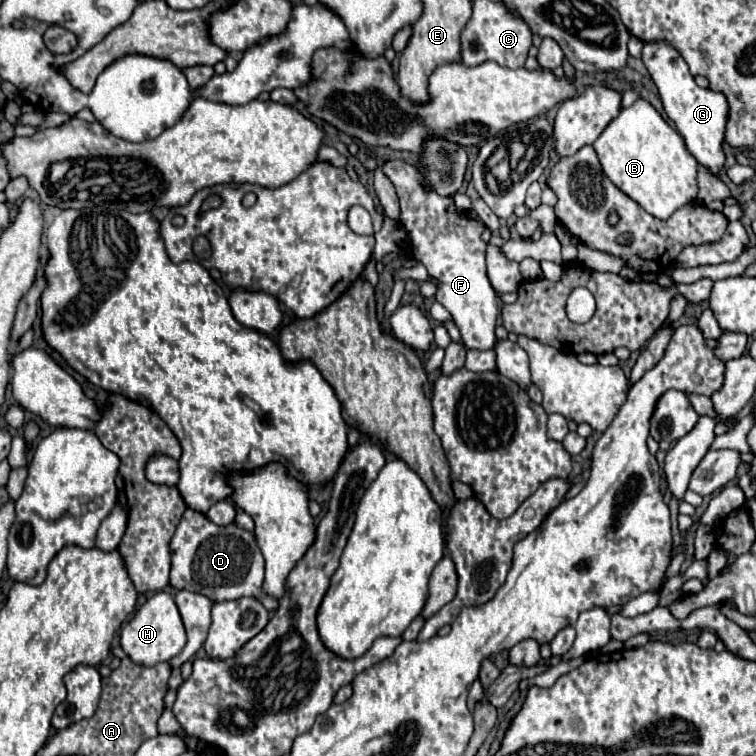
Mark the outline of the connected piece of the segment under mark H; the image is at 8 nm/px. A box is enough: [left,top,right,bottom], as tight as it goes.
[121,591,187,667]

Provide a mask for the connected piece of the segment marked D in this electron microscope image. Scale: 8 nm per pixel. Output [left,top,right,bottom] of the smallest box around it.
[171,509,279,611]

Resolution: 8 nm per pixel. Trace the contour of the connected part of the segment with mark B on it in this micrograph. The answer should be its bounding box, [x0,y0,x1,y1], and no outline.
[593,99,697,219]

